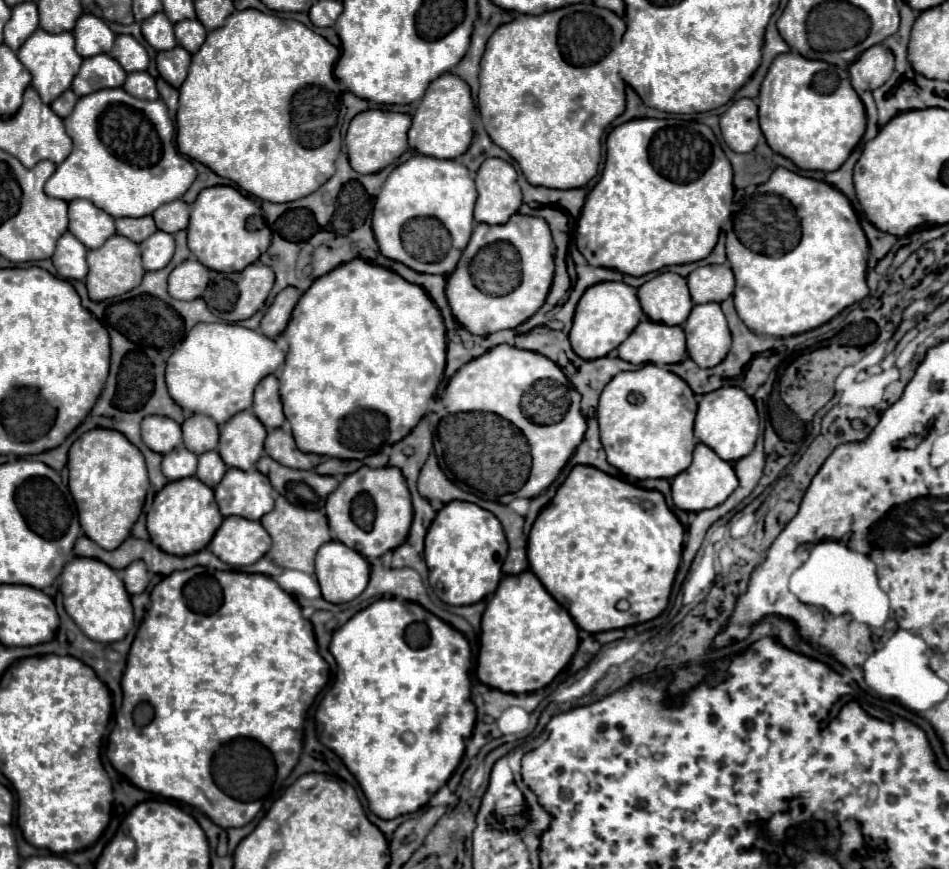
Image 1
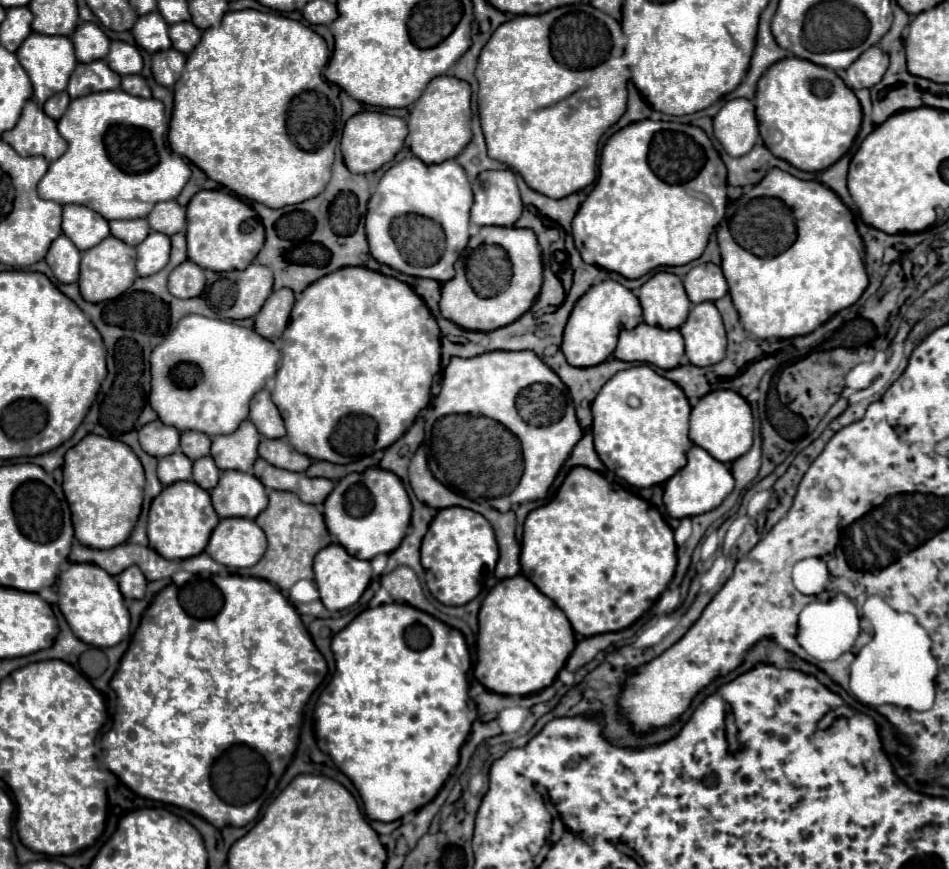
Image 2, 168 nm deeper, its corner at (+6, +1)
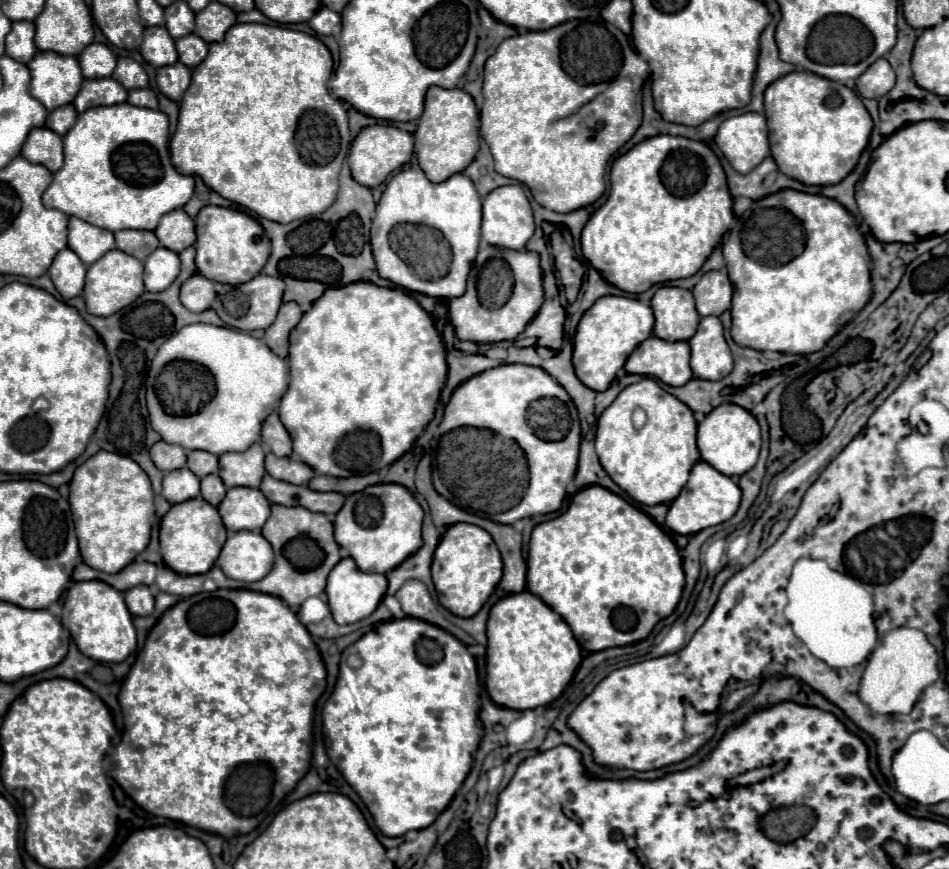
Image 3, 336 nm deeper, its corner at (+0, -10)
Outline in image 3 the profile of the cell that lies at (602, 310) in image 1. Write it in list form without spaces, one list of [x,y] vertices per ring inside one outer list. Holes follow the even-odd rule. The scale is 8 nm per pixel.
[[[604,296],[594,302],[590,310],[578,322],[576,334],[572,338],[572,364],[578,380],[594,392],[604,392],[618,370],[624,366],[630,352],[652,336],[654,314],[652,308],[642,304],[640,300],[626,296]]]

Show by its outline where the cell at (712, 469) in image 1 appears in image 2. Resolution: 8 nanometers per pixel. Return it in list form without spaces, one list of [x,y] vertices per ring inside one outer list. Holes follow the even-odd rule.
[[[694,445],[688,451],[686,467],[680,469],[680,473],[676,473],[664,483],[664,505],[666,505],[666,511],[676,519],[694,517],[718,507],[732,489],[734,489],[734,477],[730,469],[724,463],[716,461],[706,449]]]

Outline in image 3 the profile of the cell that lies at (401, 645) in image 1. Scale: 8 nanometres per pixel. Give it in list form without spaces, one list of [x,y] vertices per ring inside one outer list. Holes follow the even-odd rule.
[[[402,618],[402,620],[390,620],[380,622],[376,628],[366,632],[358,642],[348,646],[342,652],[342,662],[339,666],[338,682],[332,692],[332,696],[326,700],[322,710],[322,724],[324,724],[324,736],[328,738],[328,756],[336,764],[336,768],[342,772],[346,782],[358,792],[358,796],[364,800],[366,808],[370,810],[376,826],[386,836],[404,836],[410,830],[422,830],[428,828],[440,812],[446,810],[450,800],[454,798],[456,790],[466,780],[470,766],[472,766],[472,754],[476,752],[480,738],[484,734],[482,722],[478,718],[478,696],[480,702],[480,688],[478,680],[477,663],[475,656],[472,656],[465,644],[462,644],[456,636],[448,634],[446,630],[428,624],[418,618]]]

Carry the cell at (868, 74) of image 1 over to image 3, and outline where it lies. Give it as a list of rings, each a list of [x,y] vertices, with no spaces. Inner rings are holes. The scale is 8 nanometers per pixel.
[[[886,58],[876,60],[858,80],[856,88],[862,98],[882,98],[896,84],[896,74]]]

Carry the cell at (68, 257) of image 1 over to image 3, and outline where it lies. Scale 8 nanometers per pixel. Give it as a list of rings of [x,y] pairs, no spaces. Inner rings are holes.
[[[64,248],[62,252],[58,252],[52,266],[48,268],[48,276],[52,278],[60,296],[64,300],[70,300],[80,296],[84,290],[86,266],[70,248]]]

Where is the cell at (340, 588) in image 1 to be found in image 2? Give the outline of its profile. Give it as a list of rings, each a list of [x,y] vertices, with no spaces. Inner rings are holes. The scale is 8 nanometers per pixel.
[[[332,543],[328,545],[328,549],[320,549],[320,553],[316,553],[314,575],[316,575],[314,579],[320,593],[320,601],[324,603],[324,607],[330,611],[340,611],[360,599],[360,595],[364,593],[364,589],[372,579],[372,567],[368,561],[352,557],[342,545]]]

